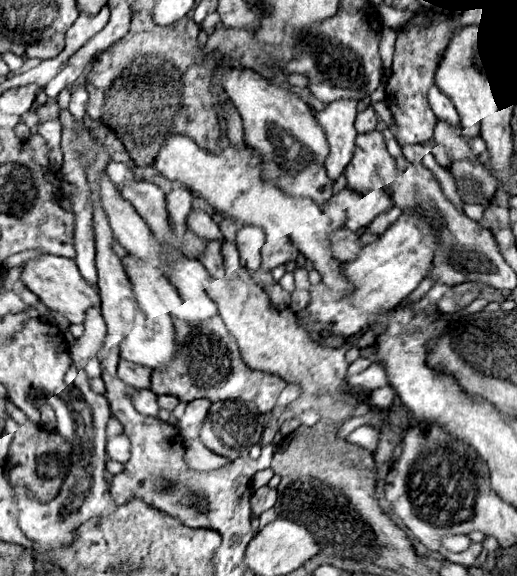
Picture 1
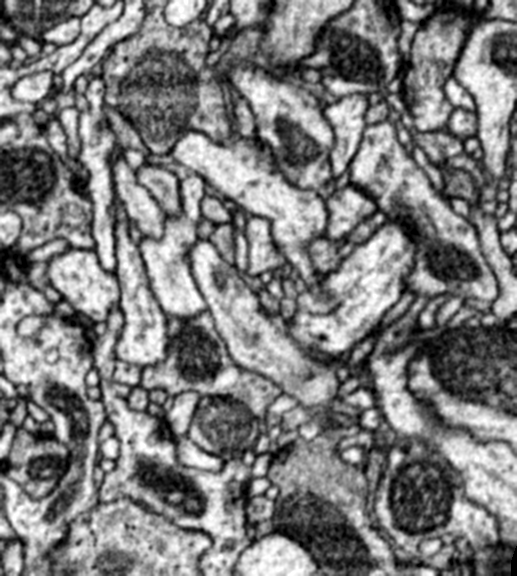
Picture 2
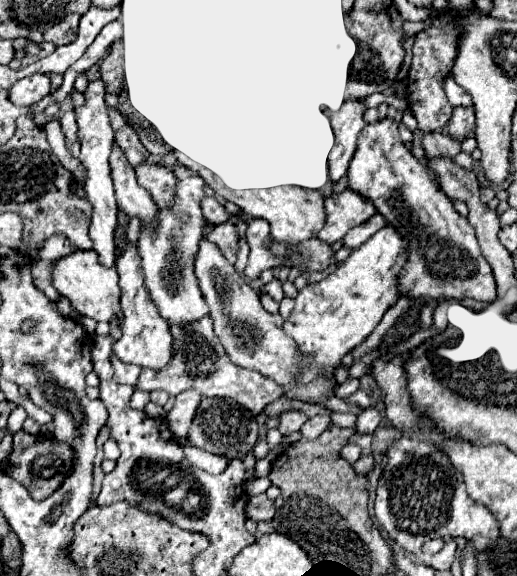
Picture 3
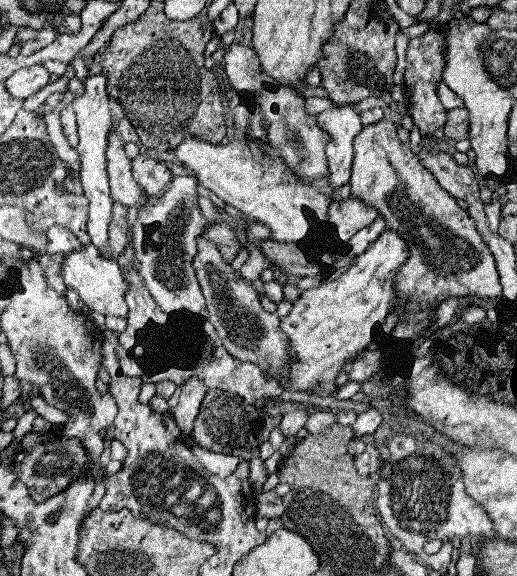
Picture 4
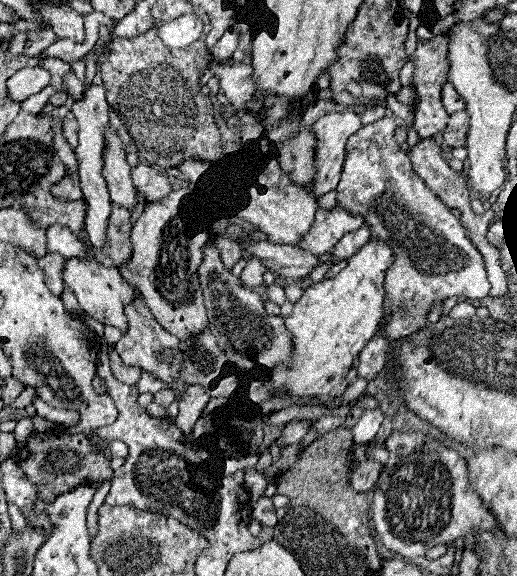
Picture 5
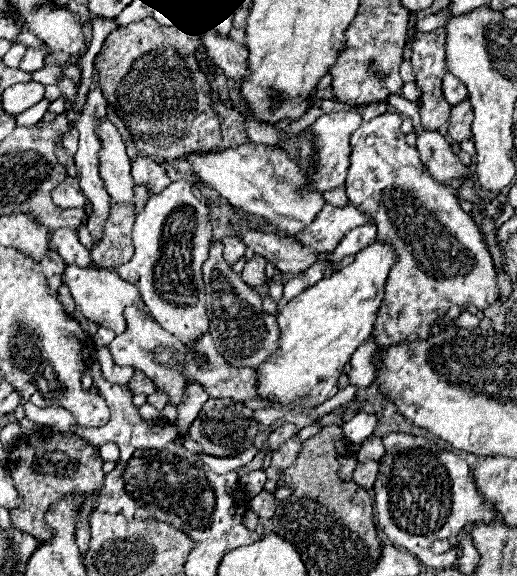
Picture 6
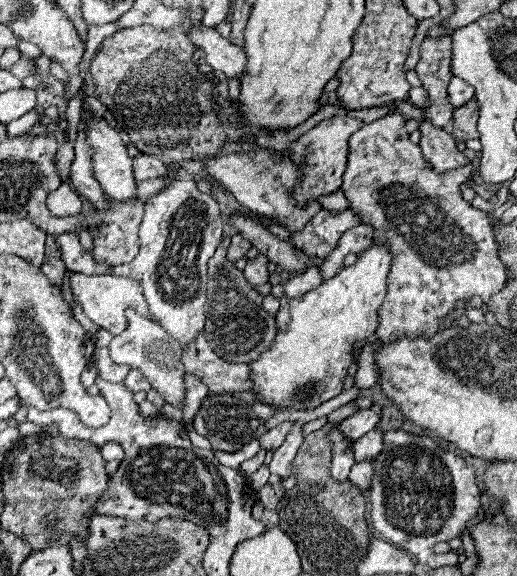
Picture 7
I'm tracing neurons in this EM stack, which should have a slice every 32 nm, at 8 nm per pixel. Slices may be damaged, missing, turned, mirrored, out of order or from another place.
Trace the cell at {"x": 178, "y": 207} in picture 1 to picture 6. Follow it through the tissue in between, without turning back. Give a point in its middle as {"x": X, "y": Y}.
{"x": 171, "y": 240}

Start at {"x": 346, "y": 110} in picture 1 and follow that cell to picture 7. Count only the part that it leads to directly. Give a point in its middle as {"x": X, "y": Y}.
{"x": 320, "y": 172}

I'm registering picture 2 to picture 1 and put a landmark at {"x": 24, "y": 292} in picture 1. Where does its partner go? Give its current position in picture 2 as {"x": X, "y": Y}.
{"x": 48, "y": 290}

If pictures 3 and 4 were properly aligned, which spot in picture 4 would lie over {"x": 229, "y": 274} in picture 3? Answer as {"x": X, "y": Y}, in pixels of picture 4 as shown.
{"x": 226, "y": 271}

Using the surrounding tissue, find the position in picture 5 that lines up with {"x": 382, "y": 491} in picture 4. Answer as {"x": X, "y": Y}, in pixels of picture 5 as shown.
{"x": 378, "y": 503}

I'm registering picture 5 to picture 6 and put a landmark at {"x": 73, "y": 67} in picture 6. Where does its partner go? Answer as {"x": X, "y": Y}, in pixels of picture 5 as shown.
{"x": 77, "y": 61}

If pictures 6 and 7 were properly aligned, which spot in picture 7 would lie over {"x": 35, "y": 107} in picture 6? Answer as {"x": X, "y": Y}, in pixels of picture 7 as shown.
{"x": 29, "y": 113}

